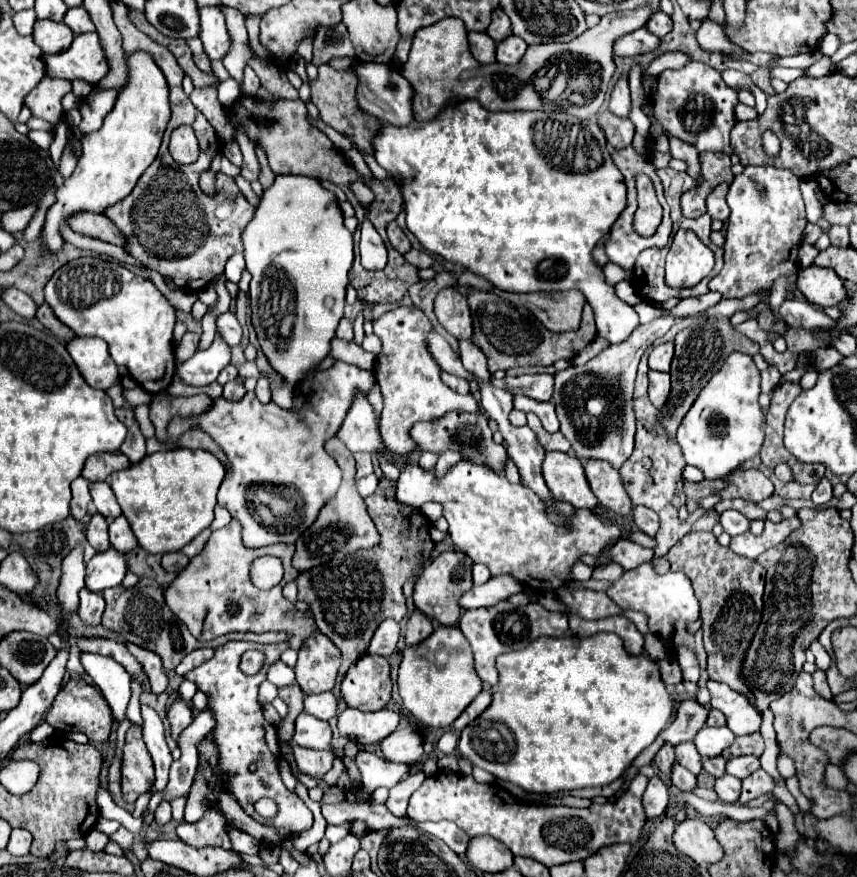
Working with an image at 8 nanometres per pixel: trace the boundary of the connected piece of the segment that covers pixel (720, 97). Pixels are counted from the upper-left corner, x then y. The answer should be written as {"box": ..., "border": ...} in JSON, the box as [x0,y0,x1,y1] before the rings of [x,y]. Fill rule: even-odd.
{"box":[649,59,739,155],"border":[[[689,59],[685,67],[677,71],[663,71],[657,77],[657,95],[649,97],[653,107],[653,119],[661,123],[667,137],[677,137],[693,147],[699,153],[719,151],[731,155],[729,131],[737,123],[733,107],[739,103],[735,89],[727,87],[721,79],[721,73],[713,67]]]}

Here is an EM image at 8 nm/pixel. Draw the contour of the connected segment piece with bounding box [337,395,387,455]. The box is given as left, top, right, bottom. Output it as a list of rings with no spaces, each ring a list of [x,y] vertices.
[[[365,395],[355,397],[337,437],[347,445],[351,453],[387,453],[377,427],[377,417],[373,415],[373,407],[369,405]]]

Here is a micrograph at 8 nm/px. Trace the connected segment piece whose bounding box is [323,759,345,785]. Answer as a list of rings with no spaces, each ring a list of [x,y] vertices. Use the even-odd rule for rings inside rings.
[[[335,759],[332,768],[329,770],[327,775],[323,777],[323,781],[329,785],[335,785],[339,777],[343,775],[343,771],[345,771],[345,765],[343,761],[341,761],[341,759]]]

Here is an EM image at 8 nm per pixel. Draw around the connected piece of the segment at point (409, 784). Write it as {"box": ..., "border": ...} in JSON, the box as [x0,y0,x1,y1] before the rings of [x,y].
{"box":[389,771,425,817],"border":[[[415,771],[415,773],[409,773],[405,779],[401,779],[395,787],[389,789],[389,811],[395,817],[405,817],[409,797],[423,781],[425,781],[425,773]]]}

